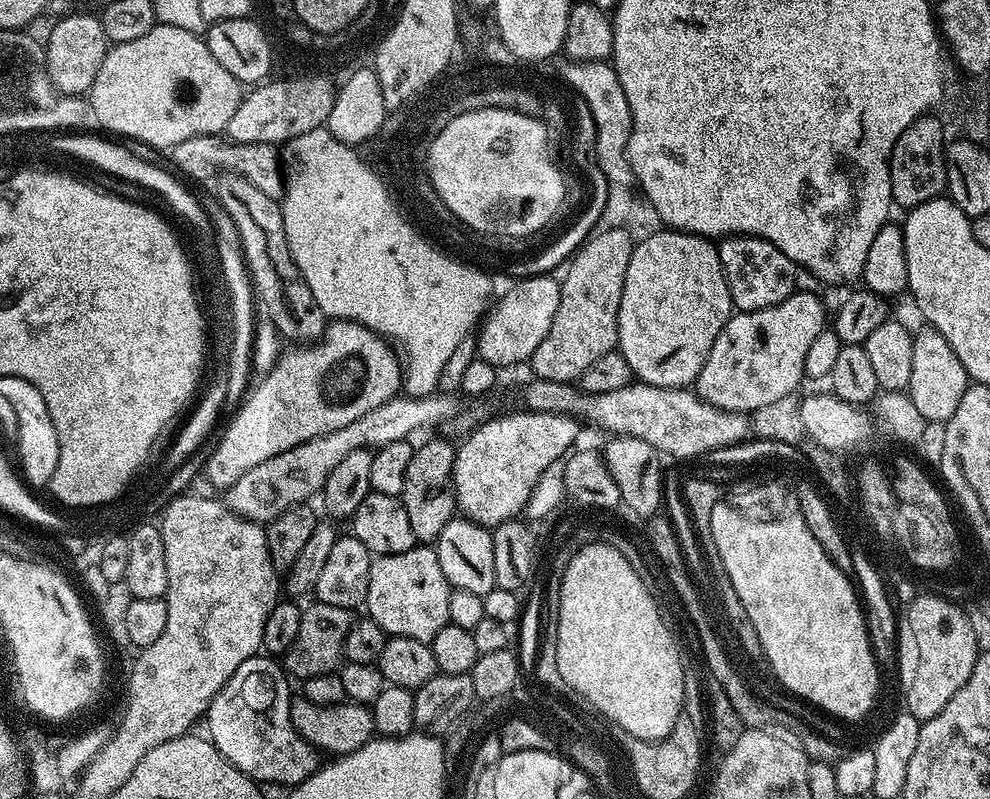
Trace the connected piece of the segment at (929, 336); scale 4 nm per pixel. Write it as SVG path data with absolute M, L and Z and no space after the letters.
M923 327L915 329L912 337L914 354L906 391L914 406L918 406L918 414L922 414L925 421L943 422L952 417L954 410L958 410L958 402L962 402L962 394L966 394L970 381L968 372L962 366L962 362L958 362L958 354L954 354L950 342L942 338L937 328Z

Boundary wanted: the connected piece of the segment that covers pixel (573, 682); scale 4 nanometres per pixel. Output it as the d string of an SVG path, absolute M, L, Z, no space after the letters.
M595 542L578 547L561 582L557 660L562 678L587 702L613 719L621 733L639 740L664 740L684 712L684 666L680 651L634 566L610 544Z

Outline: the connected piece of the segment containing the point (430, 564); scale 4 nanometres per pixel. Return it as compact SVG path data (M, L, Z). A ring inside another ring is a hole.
M417 546L402 554L375 557L370 566L370 586L364 599L367 615L388 636L431 641L448 623L450 594L446 574L438 563L435 547Z

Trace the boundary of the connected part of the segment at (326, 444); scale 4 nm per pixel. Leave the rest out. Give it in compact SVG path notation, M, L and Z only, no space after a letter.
M437 390L431 396L401 394L390 402L382 402L382 406L374 406L374 410L370 410L370 414L362 414L362 418L349 422L347 426L342 426L339 430L330 430L330 434L310 438L304 444L294 446L274 458L266 458L266 462L258 462L258 466L254 466L254 470L246 470L246 474L242 474L238 478L238 482L234 482L234 486L226 489L227 506L230 510L234 510L237 516L245 516L247 520L270 522L274 518L278 518L278 514L282 514L287 508L311 501L313 499L311 496L315 492L317 495L323 489L326 478L330 478L330 470L334 470L334 466L338 466L338 462L342 462L342 458L346 458L346 454L354 454L354 450L362 448L375 450L390 442L407 440L415 437L415 432L420 432L423 428L432 428L435 424L447 425L462 411L459 399L461 400L461 397L457 393Z

